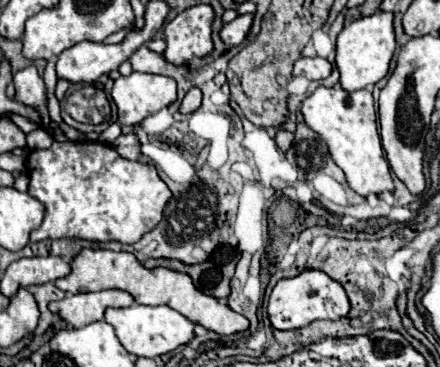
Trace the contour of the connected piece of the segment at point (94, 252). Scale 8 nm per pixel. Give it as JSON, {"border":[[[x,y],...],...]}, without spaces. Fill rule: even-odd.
{"border":[[[82,249],[74,261],[70,275],[54,281],[58,289],[66,293],[88,293],[88,291],[102,291],[102,289],[124,289],[128,291],[136,303],[142,305],[168,305],[188,317],[192,323],[198,323],[214,333],[220,335],[234,335],[248,329],[248,319],[228,305],[222,305],[218,299],[200,293],[192,279],[186,273],[178,273],[166,267],[146,269],[132,253],[126,251],[108,251],[108,249]]]}

